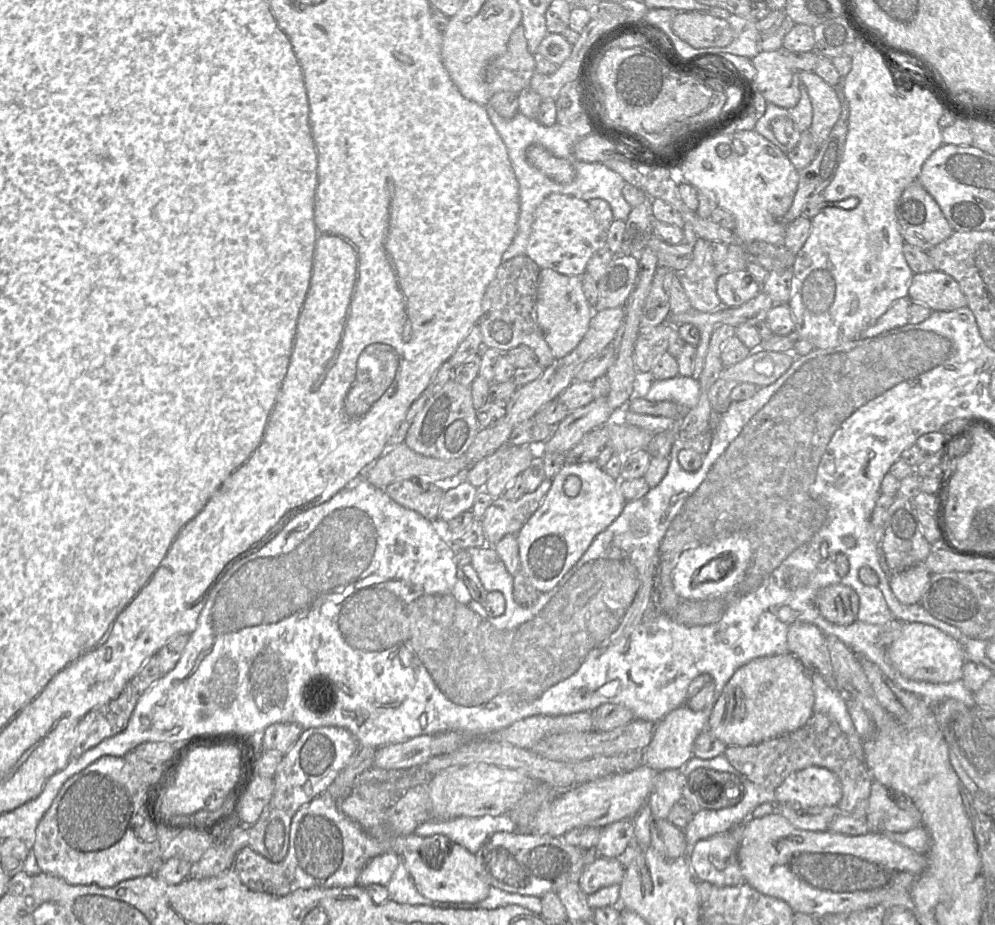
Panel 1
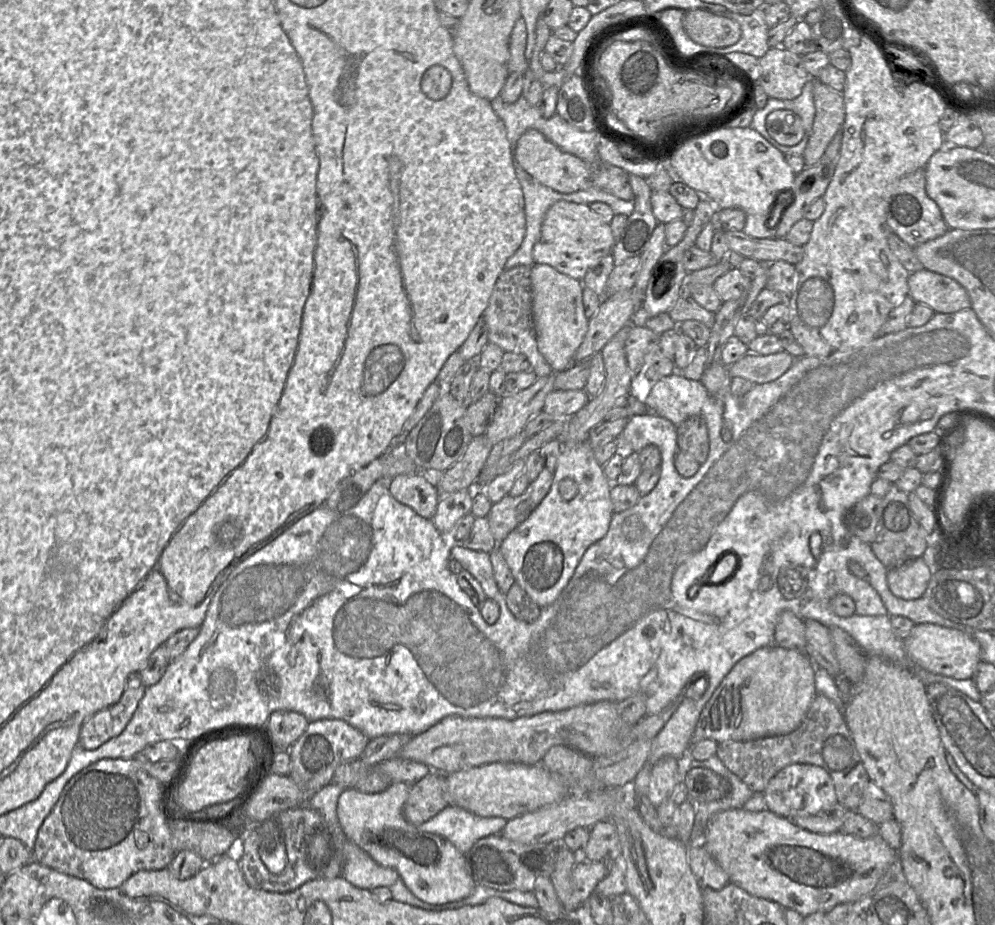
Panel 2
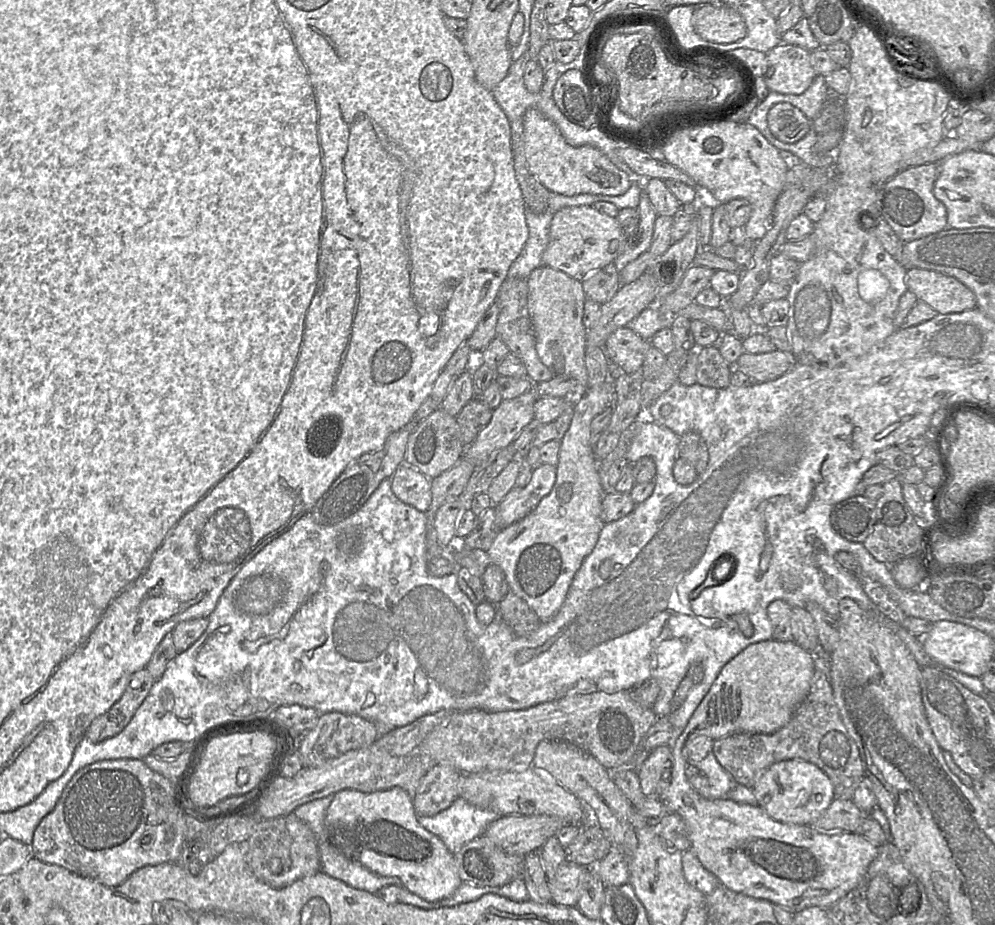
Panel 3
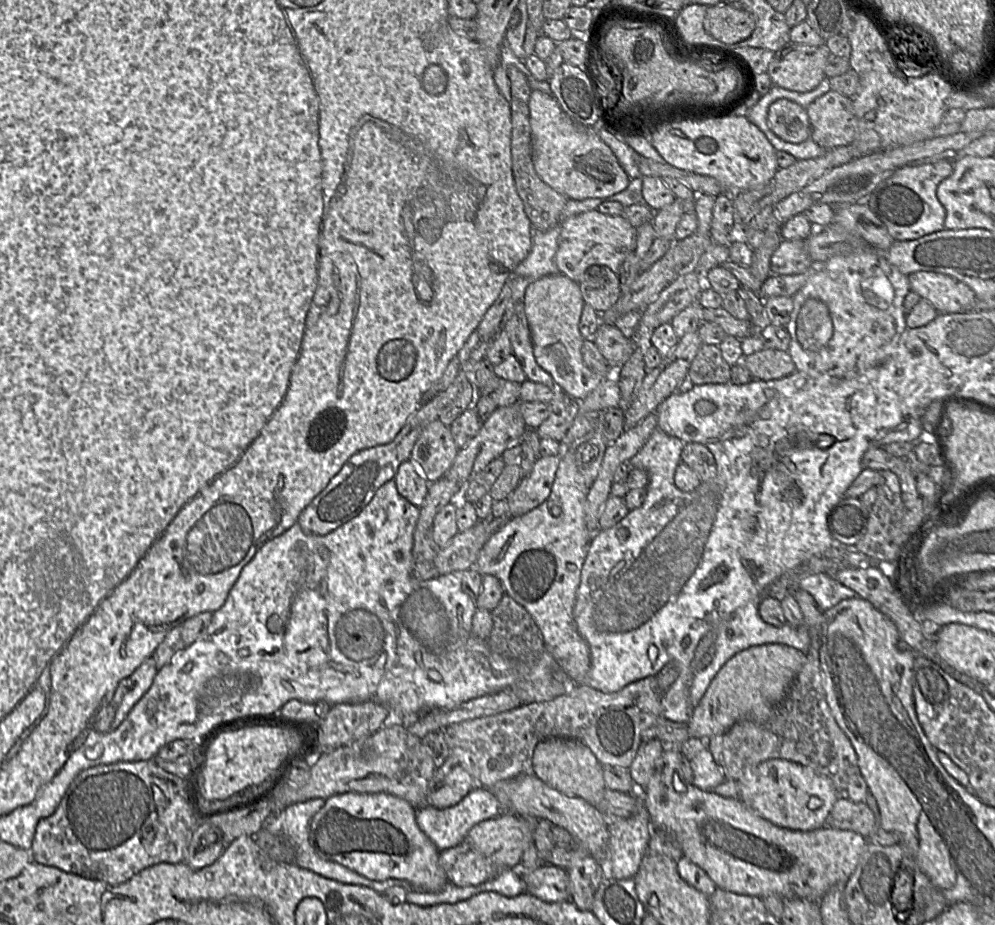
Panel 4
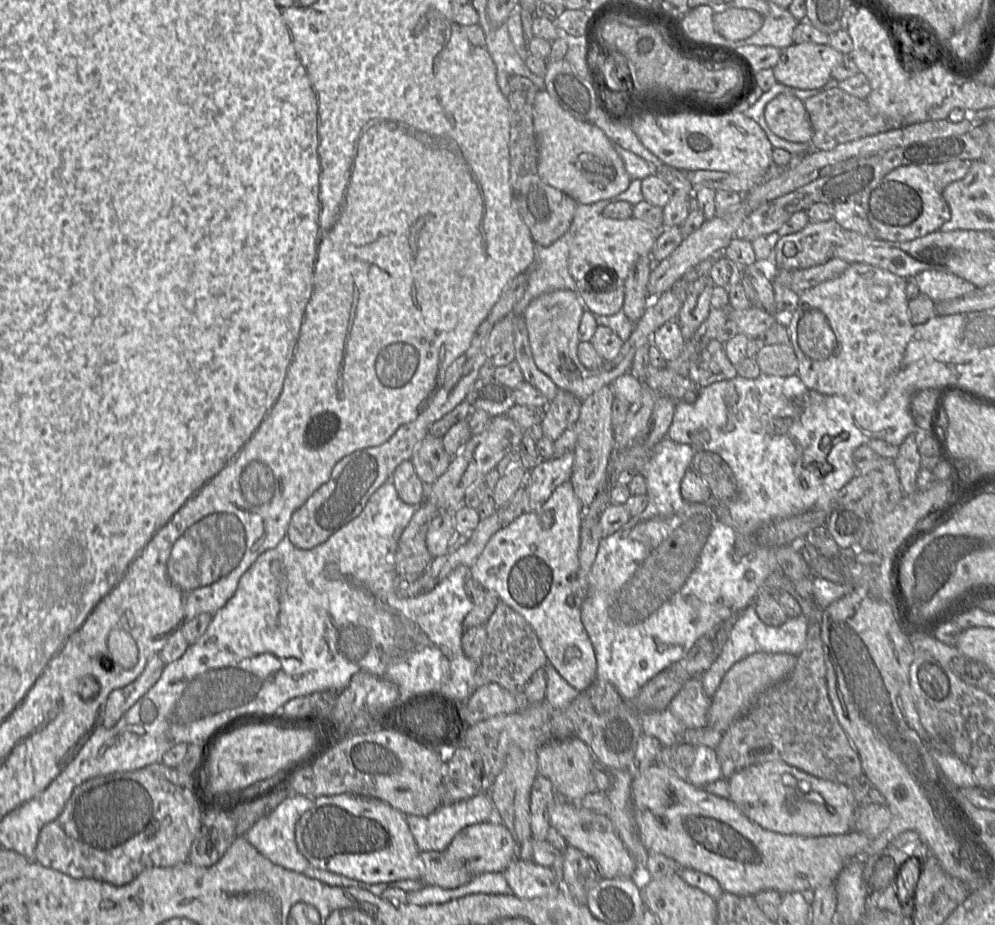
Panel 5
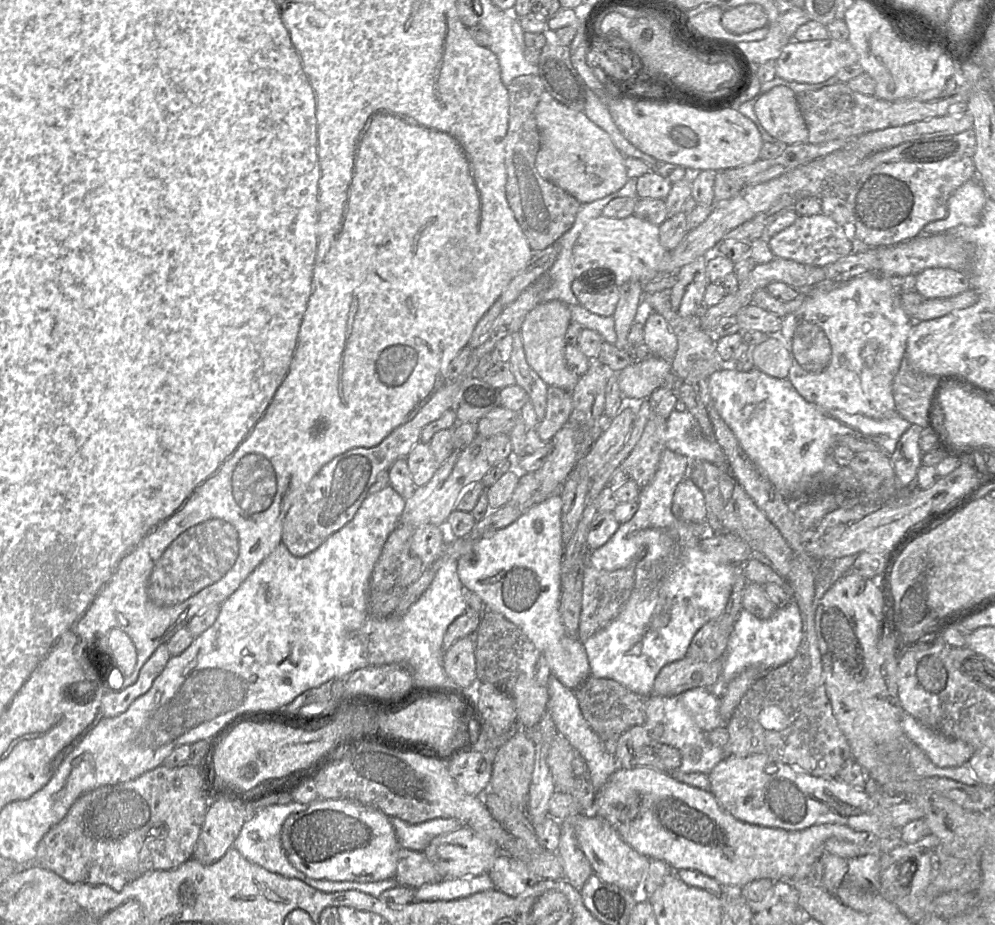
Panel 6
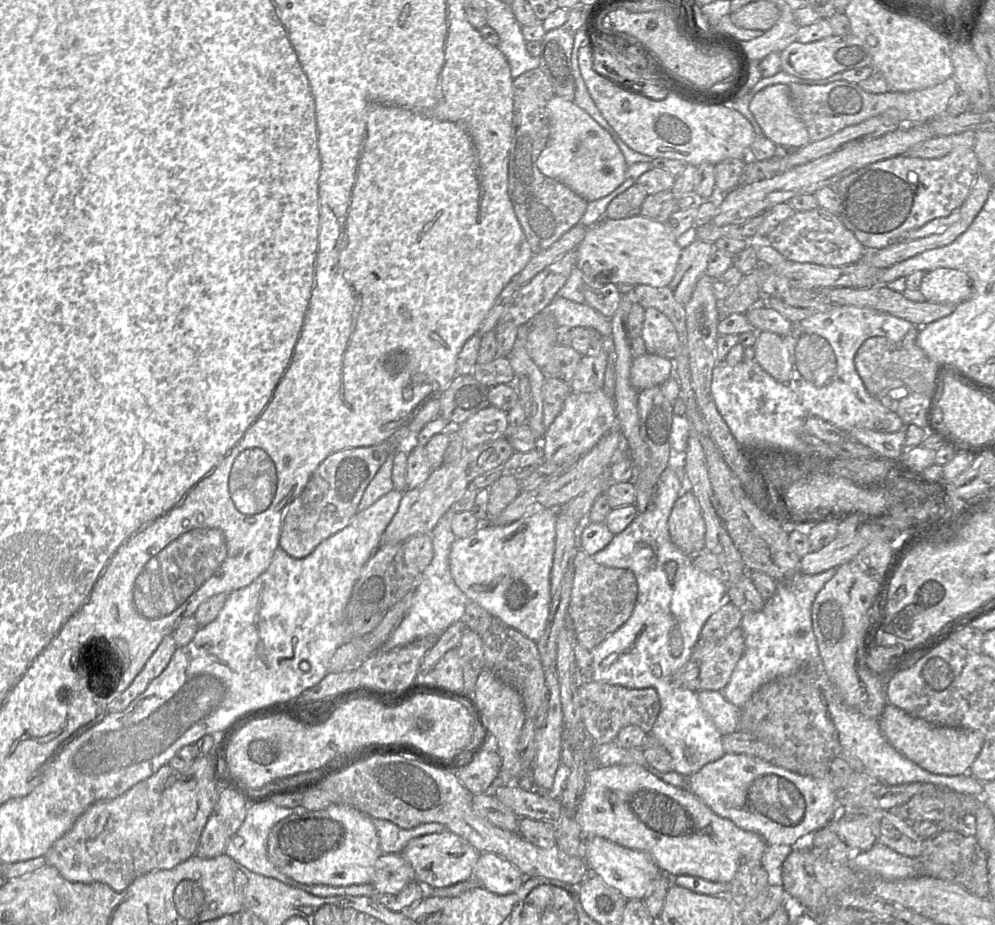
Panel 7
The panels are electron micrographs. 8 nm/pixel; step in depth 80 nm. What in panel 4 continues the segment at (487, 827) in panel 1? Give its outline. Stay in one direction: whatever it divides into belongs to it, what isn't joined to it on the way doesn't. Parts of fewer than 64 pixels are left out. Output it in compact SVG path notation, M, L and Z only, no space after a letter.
M475 787L459 803L444 809L426 807L416 810L416 823L439 851L456 847L465 841L470 829L478 823L501 814L501 805L496 797L482 787Z

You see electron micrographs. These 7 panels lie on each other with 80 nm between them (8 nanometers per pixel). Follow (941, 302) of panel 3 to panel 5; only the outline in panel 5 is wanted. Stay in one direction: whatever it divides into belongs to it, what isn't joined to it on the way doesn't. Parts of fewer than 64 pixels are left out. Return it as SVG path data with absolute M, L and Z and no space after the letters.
M926 270L914 278L920 293L928 296L934 303L961 297L975 289L975 286L965 279L943 271Z

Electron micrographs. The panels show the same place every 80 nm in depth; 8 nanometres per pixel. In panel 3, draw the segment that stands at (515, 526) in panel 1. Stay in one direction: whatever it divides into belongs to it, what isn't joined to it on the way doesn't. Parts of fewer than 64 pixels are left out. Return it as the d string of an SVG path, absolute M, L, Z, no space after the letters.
M539 464L532 471L531 480L523 488L513 487L505 498L495 506L502 529L519 522L529 515L547 496L556 479L556 466Z

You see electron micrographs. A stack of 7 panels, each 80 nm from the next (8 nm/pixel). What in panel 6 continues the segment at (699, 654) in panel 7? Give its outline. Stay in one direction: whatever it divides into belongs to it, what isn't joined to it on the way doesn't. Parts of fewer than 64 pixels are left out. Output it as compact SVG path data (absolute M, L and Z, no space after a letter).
M686 656L664 666L653 684L653 695L672 697L699 687L712 687L723 668L723 657L704 662Z

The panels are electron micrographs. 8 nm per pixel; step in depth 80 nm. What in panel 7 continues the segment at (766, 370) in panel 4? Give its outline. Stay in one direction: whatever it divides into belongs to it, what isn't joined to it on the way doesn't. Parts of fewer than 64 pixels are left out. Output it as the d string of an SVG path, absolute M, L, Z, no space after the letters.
M769 331L756 332L755 361L776 381L788 384L792 365L783 337Z

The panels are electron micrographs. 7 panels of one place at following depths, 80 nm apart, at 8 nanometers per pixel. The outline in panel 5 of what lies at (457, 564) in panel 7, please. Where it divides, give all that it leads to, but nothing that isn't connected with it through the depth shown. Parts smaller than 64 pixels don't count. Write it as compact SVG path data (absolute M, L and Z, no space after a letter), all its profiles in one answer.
M572 483L559 485L539 509L524 511L510 524L500 528L487 542L481 554L469 567L469 576L485 590L493 592L500 602L523 616L536 633L548 664L576 691L585 692L596 680L596 658L593 646L581 621L581 608L575 604L573 582L579 570L581 521L584 509Z

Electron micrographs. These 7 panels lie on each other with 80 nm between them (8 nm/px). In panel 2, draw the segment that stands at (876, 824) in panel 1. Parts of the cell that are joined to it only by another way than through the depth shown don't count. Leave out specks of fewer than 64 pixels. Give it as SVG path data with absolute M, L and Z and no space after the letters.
M871 781L865 788L857 811L877 825L893 819L893 807L888 796Z

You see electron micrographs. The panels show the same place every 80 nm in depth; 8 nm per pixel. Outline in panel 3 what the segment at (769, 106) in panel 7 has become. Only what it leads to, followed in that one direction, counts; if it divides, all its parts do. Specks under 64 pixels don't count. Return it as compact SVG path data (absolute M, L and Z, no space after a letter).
M780 102L769 110L767 123L774 137L792 144L809 133L812 122L799 108L788 102Z

